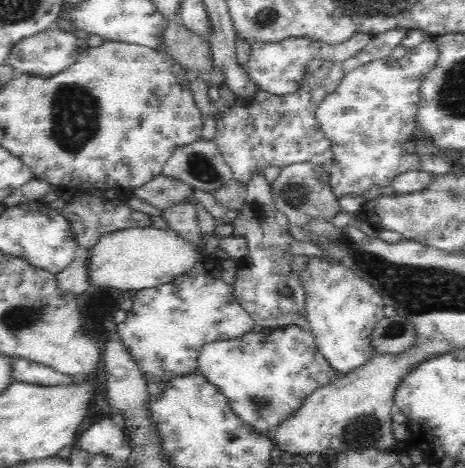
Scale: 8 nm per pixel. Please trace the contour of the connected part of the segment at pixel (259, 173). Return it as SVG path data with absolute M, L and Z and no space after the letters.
M256 170L245 183L245 208L233 220L233 235L244 236L248 245L248 256L238 266L237 279L232 285L235 301L258 326L277 328L294 325L307 328L305 294L300 272L290 271L289 260L293 257L284 257L283 254L294 239L286 232L287 216L276 209L264 170Z

